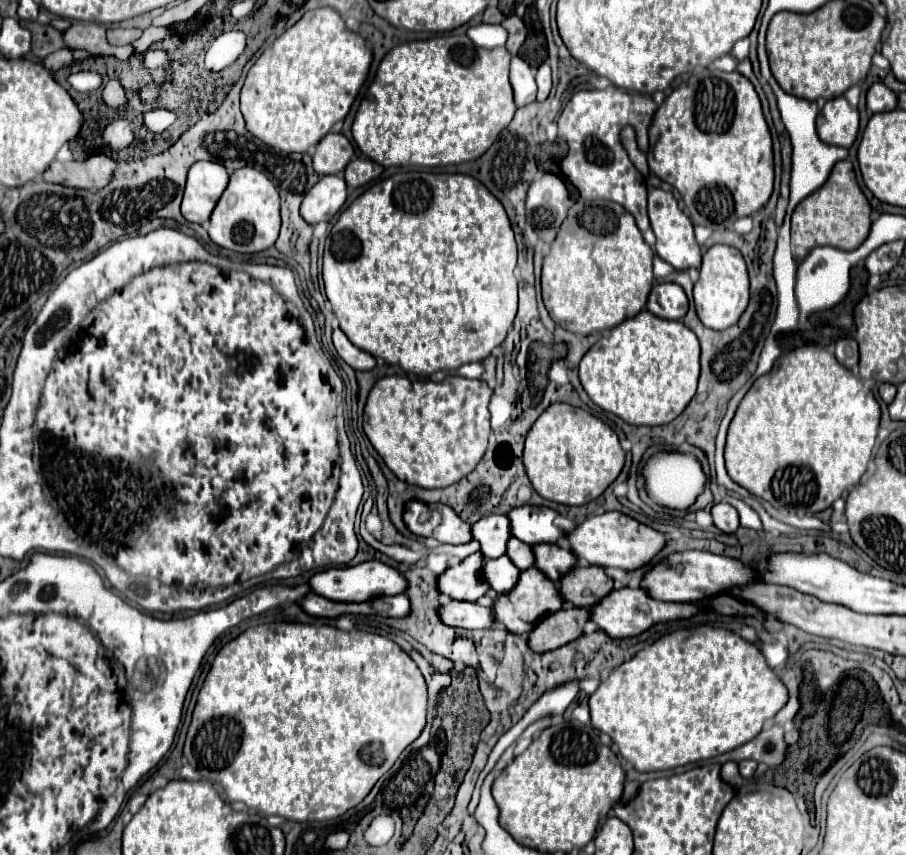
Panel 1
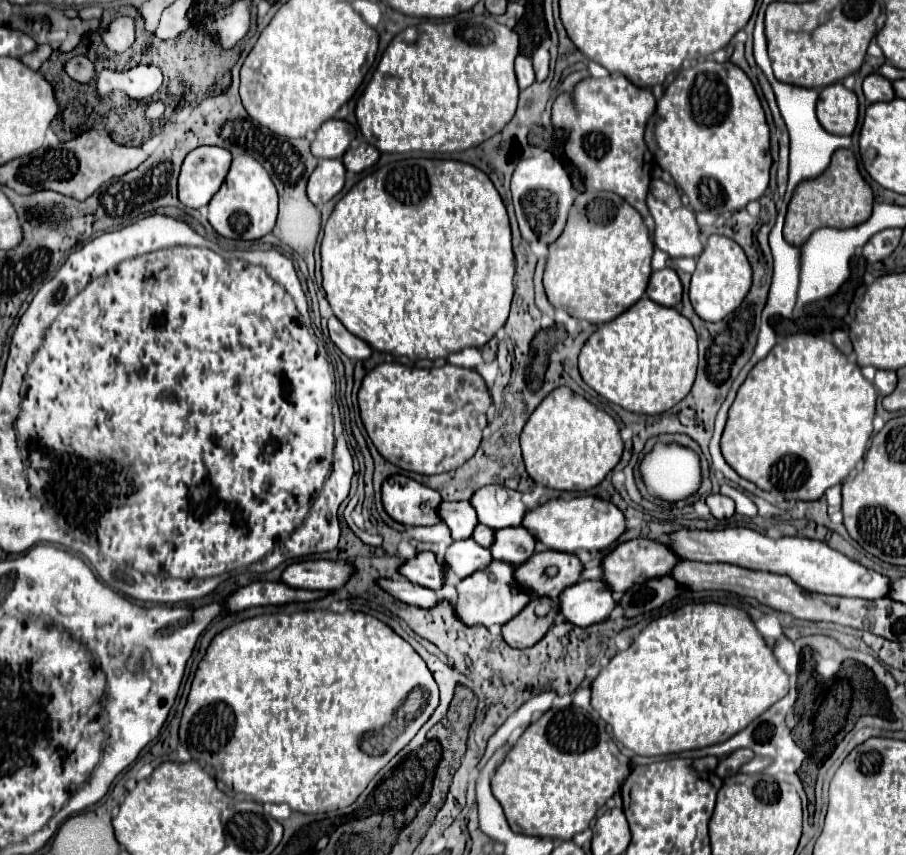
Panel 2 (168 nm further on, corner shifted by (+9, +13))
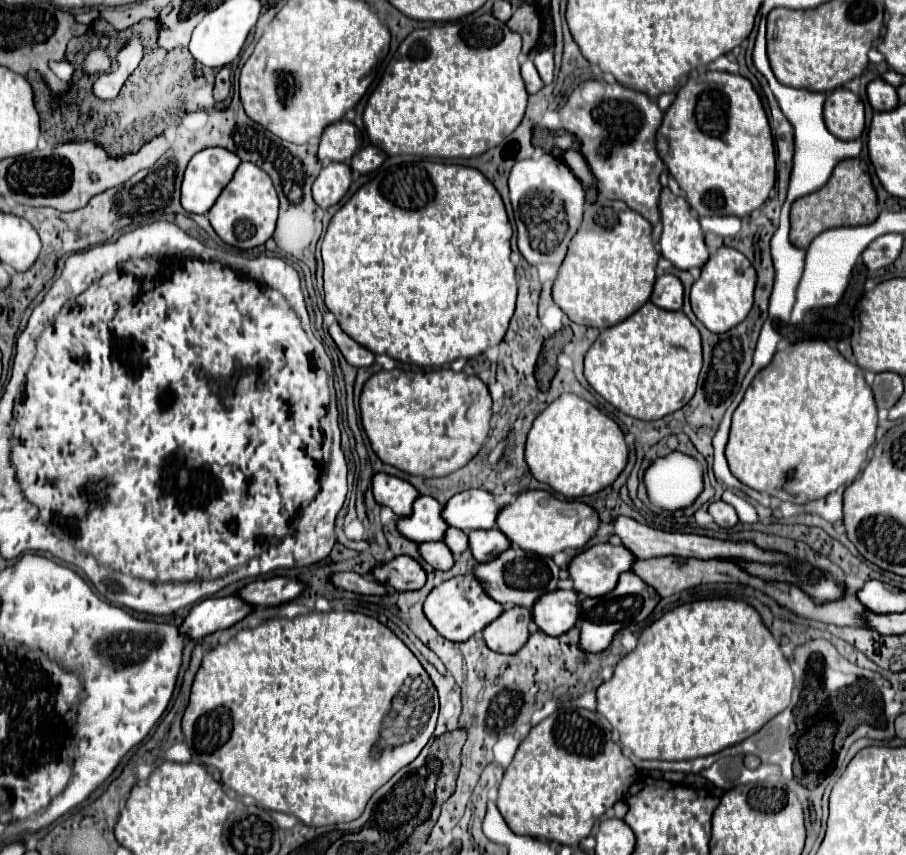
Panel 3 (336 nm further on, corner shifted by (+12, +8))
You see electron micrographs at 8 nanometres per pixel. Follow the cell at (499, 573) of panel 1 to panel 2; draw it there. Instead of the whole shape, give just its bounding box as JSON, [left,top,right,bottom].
[445,540,491,578]

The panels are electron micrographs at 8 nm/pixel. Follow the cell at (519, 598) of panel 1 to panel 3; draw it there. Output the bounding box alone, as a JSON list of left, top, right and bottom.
[422,575,502,643]

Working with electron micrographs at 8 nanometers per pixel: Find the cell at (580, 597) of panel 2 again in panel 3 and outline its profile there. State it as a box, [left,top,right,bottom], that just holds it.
[532,591,580,637]

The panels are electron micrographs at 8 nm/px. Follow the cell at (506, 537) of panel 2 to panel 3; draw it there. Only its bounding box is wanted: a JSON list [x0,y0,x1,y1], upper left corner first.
[468,529,510,561]

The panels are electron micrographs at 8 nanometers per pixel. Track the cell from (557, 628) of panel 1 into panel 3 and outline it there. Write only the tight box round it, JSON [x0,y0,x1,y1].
[484,607,532,653]

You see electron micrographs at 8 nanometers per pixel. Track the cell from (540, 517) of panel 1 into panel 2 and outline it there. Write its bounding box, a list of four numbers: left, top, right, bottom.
[469,486,529,530]

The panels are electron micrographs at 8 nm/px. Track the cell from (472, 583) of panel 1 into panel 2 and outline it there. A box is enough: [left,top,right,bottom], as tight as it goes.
[399,552,445,590]

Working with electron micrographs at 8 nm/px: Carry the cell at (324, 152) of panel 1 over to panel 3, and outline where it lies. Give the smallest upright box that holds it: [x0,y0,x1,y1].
[318,119,358,161]

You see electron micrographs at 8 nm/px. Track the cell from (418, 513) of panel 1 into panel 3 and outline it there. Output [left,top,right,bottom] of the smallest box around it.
[372,473,418,517]

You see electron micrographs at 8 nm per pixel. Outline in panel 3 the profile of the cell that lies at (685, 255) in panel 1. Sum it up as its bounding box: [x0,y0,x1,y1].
[660,187,710,271]

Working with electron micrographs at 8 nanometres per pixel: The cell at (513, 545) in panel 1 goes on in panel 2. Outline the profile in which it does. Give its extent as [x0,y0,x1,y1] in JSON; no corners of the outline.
[473,526,495,548]

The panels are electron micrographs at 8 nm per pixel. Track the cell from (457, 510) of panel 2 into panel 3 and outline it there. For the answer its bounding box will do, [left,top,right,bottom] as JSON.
[396,495,448,543]

